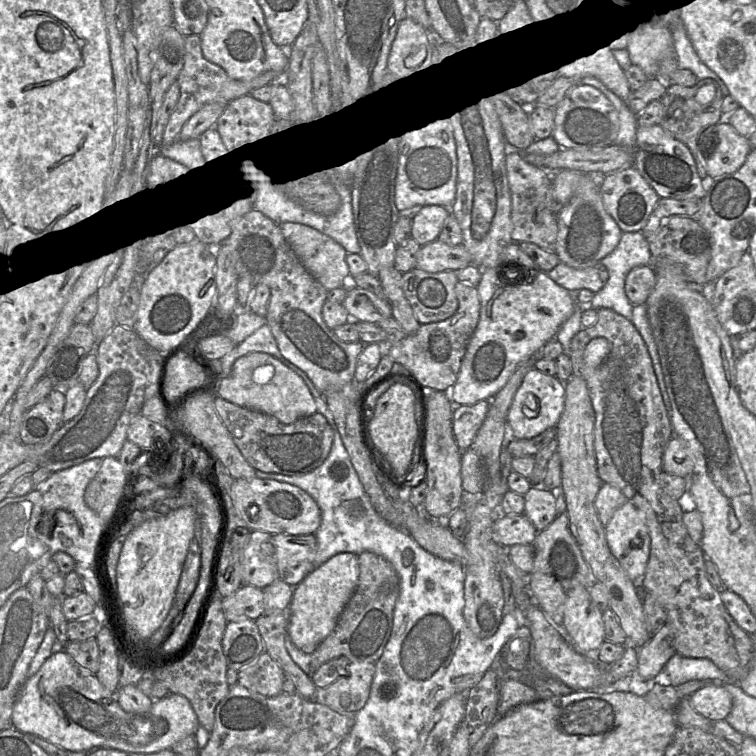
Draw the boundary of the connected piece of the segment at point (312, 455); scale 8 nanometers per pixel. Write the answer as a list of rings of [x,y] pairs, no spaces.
[[[217,393],[214,404],[217,414],[243,457],[253,468],[263,472],[287,476],[308,473],[325,461],[332,448],[333,430],[325,416],[319,412],[291,424],[284,424],[273,416],[224,400]]]

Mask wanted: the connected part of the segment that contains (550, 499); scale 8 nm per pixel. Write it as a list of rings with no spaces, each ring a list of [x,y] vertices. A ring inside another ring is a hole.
[[[532,485],[524,494],[524,514],[538,532],[547,528],[557,517],[557,491]]]

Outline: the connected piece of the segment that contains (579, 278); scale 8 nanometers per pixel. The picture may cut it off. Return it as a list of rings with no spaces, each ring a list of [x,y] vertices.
[[[559,263],[546,273],[553,281],[567,290],[580,290],[586,288],[597,293],[604,286],[598,268],[595,266],[577,269],[565,263]]]

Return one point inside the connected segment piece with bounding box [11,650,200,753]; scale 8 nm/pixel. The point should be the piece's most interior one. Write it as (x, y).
(63, 703)

